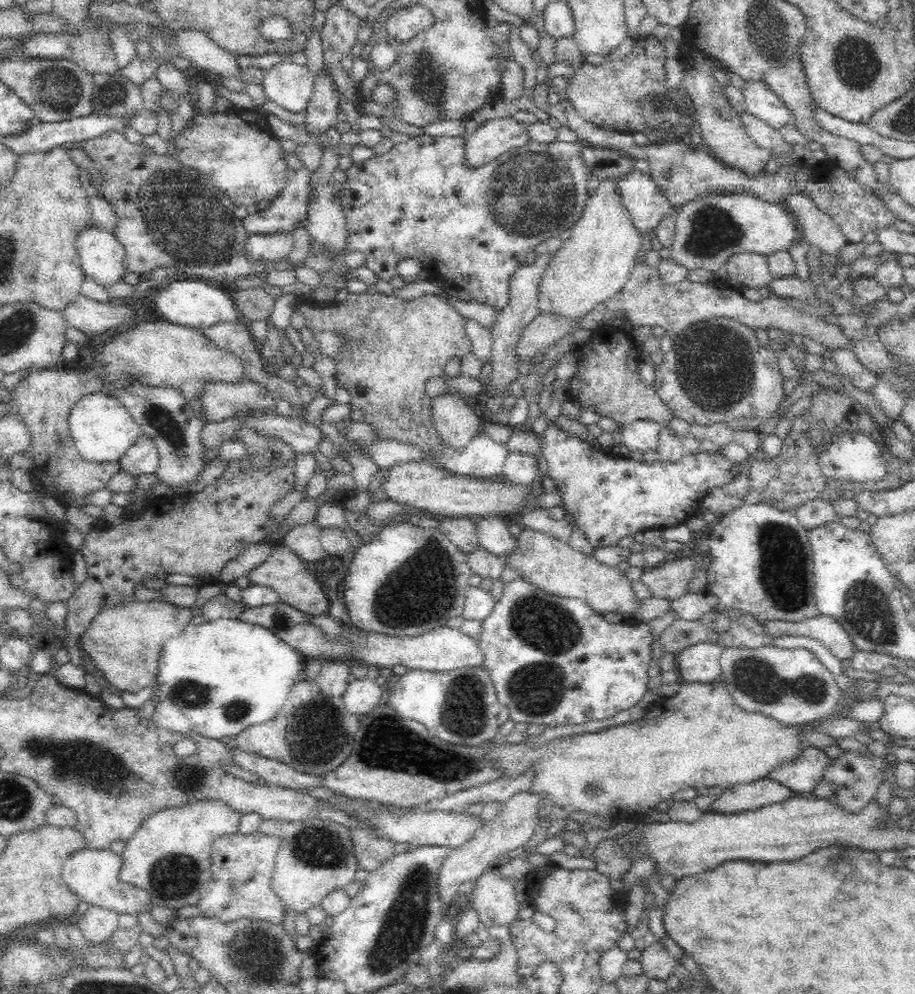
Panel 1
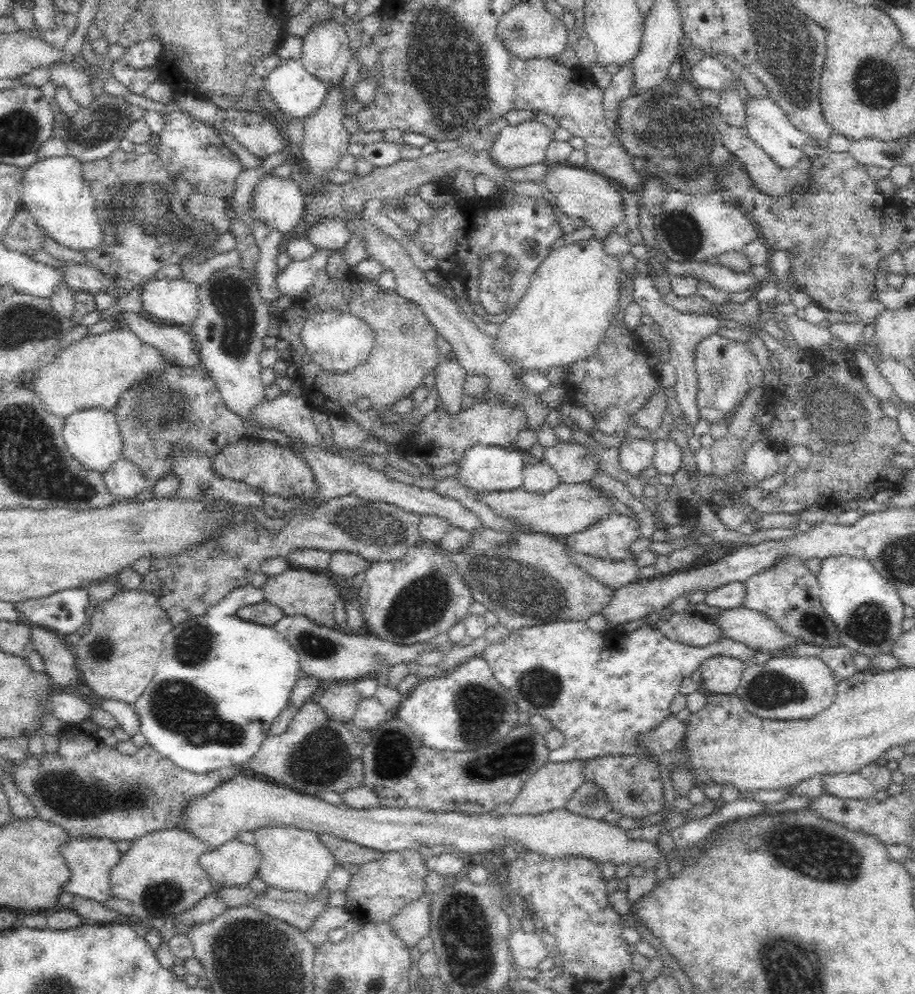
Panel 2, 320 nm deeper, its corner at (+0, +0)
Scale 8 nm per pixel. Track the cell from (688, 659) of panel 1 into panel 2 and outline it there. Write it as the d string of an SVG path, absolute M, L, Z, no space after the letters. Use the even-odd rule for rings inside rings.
M731 656L706 657L698 666L703 690L716 694L734 694L745 663Z

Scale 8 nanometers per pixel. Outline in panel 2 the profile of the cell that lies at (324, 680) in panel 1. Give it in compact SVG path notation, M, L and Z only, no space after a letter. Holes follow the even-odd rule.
M330 682L330 686L322 688L320 694L316 694L316 701L330 719L342 722L350 722L356 712L360 695L355 684L342 684Z

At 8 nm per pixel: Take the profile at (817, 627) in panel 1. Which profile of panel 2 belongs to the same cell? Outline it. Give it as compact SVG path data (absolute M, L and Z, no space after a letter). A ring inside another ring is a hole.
M744 606L723 610L720 614L720 629L722 629L724 637L744 643L762 652L772 652L776 649L785 650L790 646L796 646L796 644L807 643L803 642L800 637L792 636L785 630L780 629L768 615Z

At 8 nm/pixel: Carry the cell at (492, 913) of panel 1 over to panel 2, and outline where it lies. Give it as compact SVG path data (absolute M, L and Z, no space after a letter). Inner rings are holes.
M515 921L508 934L508 947L512 951L514 967L522 970L538 970L540 962L549 955L538 932L526 932Z

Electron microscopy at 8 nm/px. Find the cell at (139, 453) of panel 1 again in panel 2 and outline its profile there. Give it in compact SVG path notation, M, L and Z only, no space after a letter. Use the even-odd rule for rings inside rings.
M124 455L103 475L116 503L128 500L149 487L137 462L127 460Z

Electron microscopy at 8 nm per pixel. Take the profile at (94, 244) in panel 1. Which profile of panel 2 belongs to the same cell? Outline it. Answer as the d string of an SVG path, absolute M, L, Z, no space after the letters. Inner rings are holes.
M70 155L46 157L29 166L22 180L22 203L29 208L44 234L68 250L85 252L102 244L101 220L90 183L82 174L82 162Z

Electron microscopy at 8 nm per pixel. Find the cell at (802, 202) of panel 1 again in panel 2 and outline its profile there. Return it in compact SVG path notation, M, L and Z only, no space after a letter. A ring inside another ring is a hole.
M750 96L750 99L744 100L746 105L746 124L745 128L751 139L762 149L766 154L782 168L794 168L800 162L800 158L805 156L803 132L800 132L787 117L787 114L772 100Z

